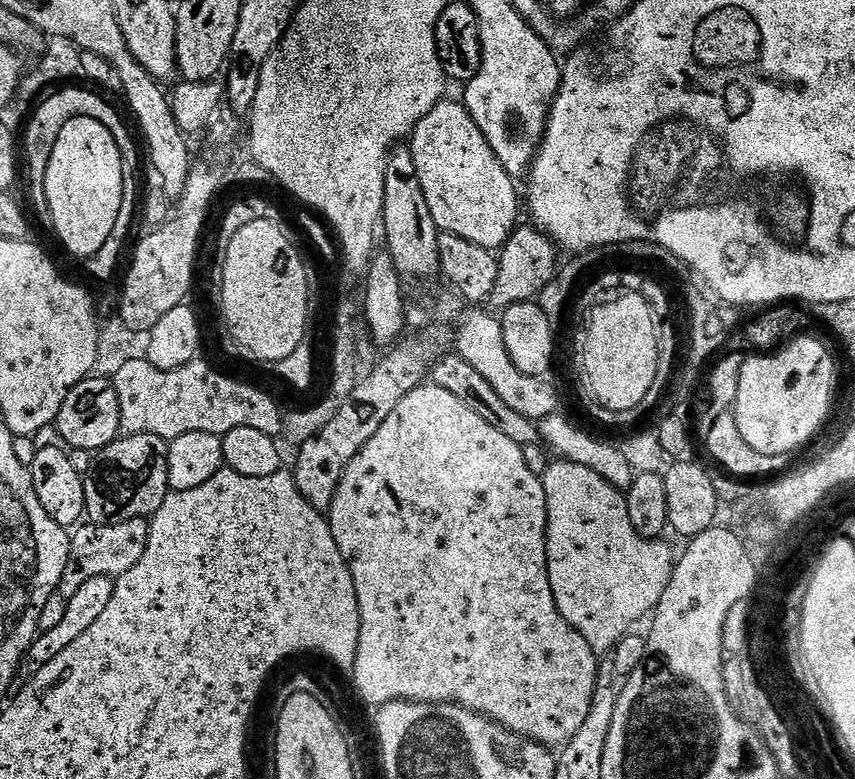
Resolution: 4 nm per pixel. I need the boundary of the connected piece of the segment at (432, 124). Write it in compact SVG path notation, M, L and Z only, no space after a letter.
M459 103L435 104L416 123L408 142L416 171L414 183L433 229L466 238L479 248L496 250L503 246L517 223L515 183L497 163L463 107Z

